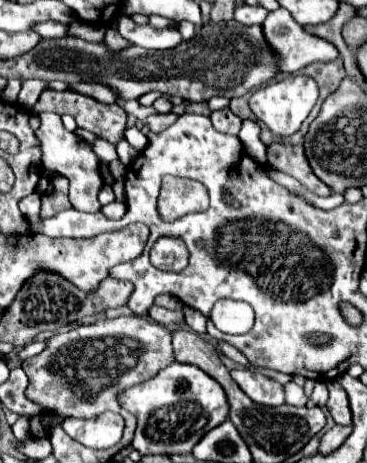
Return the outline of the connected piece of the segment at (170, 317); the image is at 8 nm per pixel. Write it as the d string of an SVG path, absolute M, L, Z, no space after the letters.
M153 305L153 307L149 309L149 319L157 321L157 323L163 323L163 325L169 325L169 323L185 323L185 317L183 317L183 309L171 311L171 309L165 309L165 307L157 307L157 305Z

